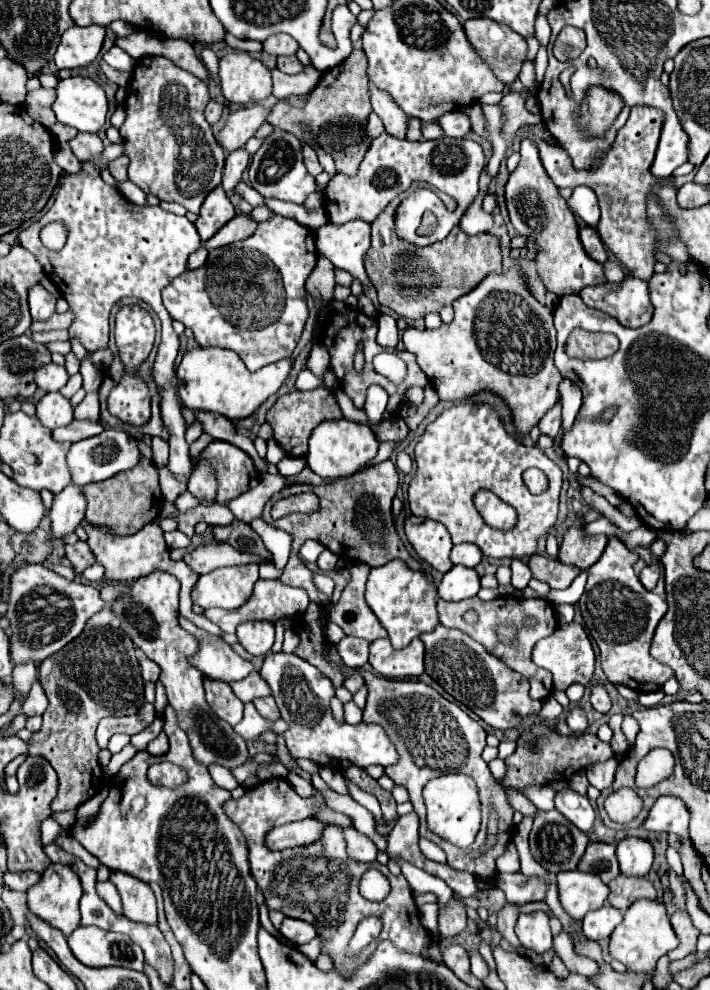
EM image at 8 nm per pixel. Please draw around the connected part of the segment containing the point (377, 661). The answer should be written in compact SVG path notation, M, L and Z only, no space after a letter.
M414 638L406 648L394 650L390 640L370 644L370 666L384 678L416 678L424 672L424 644Z

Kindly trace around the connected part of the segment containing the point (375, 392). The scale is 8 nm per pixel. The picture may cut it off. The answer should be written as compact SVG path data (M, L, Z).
M372 384L368 388L368 394L366 394L366 404L364 404L364 410L368 414L368 418L378 424L382 420L382 414L386 410L386 402L388 402L388 394L386 390L382 390L378 384Z

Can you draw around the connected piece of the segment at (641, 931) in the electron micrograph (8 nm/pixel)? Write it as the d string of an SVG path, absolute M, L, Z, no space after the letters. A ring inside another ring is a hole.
M642 898L642 900L634 902L626 910L624 920L610 934L608 950L610 950L610 956L620 960L628 970L650 974L656 968L658 958L668 954L676 946L678 946L678 938L676 938L674 928L672 928L672 924L668 920L666 908L656 900L644 900Z

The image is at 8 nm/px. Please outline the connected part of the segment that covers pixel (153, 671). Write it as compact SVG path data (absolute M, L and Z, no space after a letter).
M142 652L138 654L138 662L140 662L140 670L142 670L142 678L148 682L156 682L160 676L160 668L158 664L154 664L150 658L146 658Z

